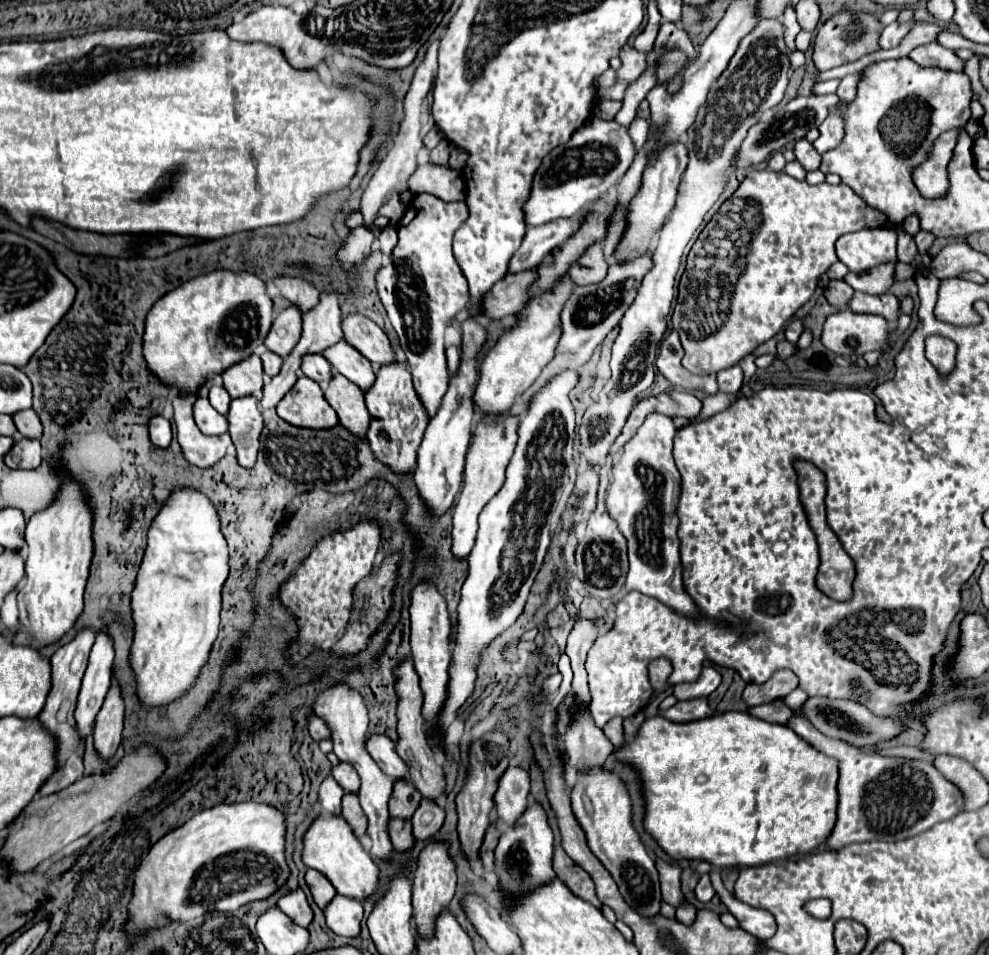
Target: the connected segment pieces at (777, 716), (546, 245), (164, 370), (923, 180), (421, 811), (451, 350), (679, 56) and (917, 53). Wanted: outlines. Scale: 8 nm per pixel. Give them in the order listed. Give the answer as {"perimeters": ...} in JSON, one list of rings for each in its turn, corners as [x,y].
{"perimeters":[[[[773,701],[773,703],[749,707],[747,713],[751,713],[753,717],[759,717],[759,719],[765,719],[771,723],[783,723],[783,725],[787,725],[791,721],[791,717],[795,715],[795,711],[789,709],[783,701]]],[[[581,217],[575,219],[557,219],[555,223],[545,223],[543,227],[527,229],[519,251],[509,261],[509,273],[529,271],[539,265],[545,253],[555,245],[565,243],[581,225]]],[[[213,271],[195,277],[149,309],[143,335],[147,369],[167,387],[197,393],[211,377],[247,359],[267,337],[273,323],[273,303],[265,295],[265,283],[251,273]]],[[[949,129],[945,131],[937,141],[935,153],[931,153],[929,161],[925,161],[923,165],[919,165],[913,173],[913,181],[915,187],[919,187],[919,193],[925,199],[939,199],[943,195],[947,195],[949,189],[949,177],[947,177],[947,165],[951,161],[953,149],[957,145],[957,137],[959,137],[959,129]]],[[[421,799],[419,809],[411,817],[415,839],[433,837],[443,825],[443,819],[445,819],[445,811],[443,807],[439,807],[439,803],[435,803],[433,799]]],[[[453,345],[453,347],[447,347],[447,371],[451,373],[451,377],[457,373],[457,369],[459,369],[459,361],[461,361],[461,357],[459,357],[459,349]]],[[[667,53],[663,59],[659,59],[659,83],[665,85],[673,75],[677,75],[685,67],[685,59],[687,57],[683,53]]],[[[927,43],[927,45],[915,47],[909,53],[909,59],[913,59],[923,67],[945,67],[953,71],[963,71],[963,65],[965,65],[963,59],[959,59],[951,49],[945,49],[939,43]]]]}

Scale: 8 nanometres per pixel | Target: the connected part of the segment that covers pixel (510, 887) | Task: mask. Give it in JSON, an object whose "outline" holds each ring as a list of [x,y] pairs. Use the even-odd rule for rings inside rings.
{"outline":[[[529,801],[523,815],[513,825],[509,825],[499,837],[495,849],[495,875],[499,887],[503,891],[509,891],[509,895],[521,895],[531,891],[533,887],[551,881],[551,877],[555,877],[555,871],[551,867],[551,855],[553,855],[553,831],[547,823],[545,809],[537,801]]]}

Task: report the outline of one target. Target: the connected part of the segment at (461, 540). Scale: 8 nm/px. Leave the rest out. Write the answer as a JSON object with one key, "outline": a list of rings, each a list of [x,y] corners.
{"outline":[[[483,415],[481,423],[473,431],[473,443],[467,453],[467,463],[465,463],[465,473],[463,473],[463,489],[459,495],[459,501],[453,509],[453,545],[451,553],[455,559],[463,561],[469,557],[473,545],[475,545],[475,535],[479,529],[479,513],[483,507],[499,493],[499,489],[505,483],[505,469],[509,465],[509,459],[513,455],[515,443],[517,443],[517,421],[515,417],[507,417],[503,423],[495,425],[493,415]]]}

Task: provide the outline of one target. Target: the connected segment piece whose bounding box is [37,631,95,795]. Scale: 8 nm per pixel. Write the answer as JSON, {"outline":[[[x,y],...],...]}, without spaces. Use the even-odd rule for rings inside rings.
{"outline":[[[83,631],[83,635],[77,635],[69,645],[59,647],[51,657],[51,689],[43,705],[43,711],[39,711],[37,719],[41,727],[47,729],[55,739],[55,771],[51,775],[51,791],[39,791],[39,795],[53,795],[83,777],[81,757],[85,745],[79,743],[79,739],[75,739],[73,711],[75,711],[75,699],[79,695],[79,683],[83,679],[93,643],[95,643],[95,635],[91,635],[91,631]]]}

